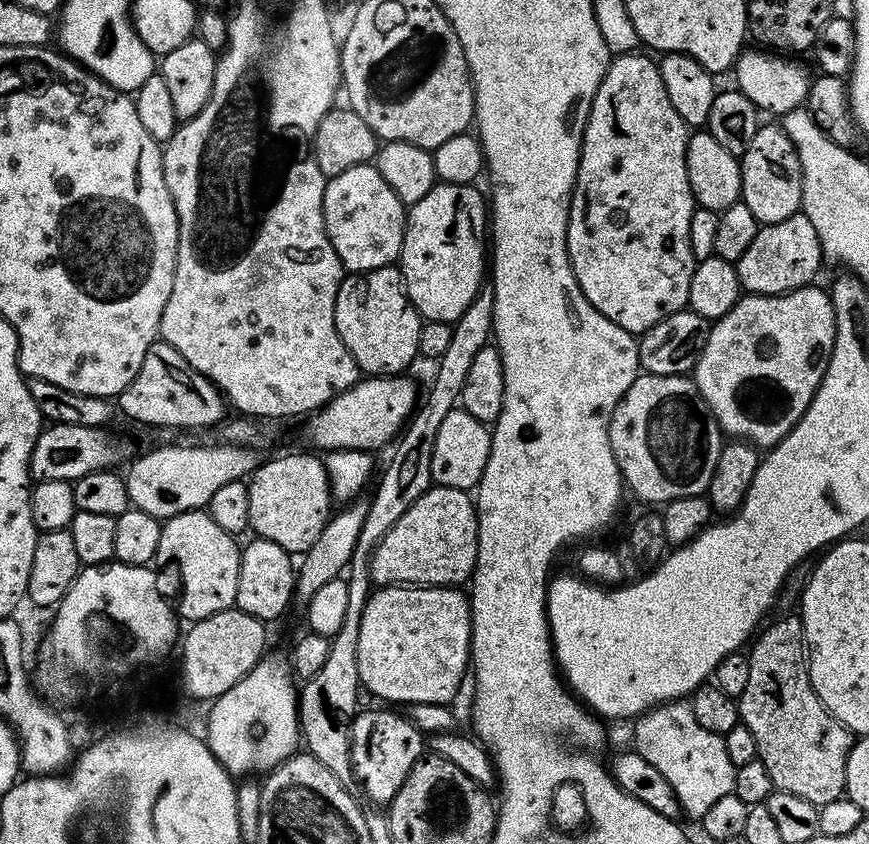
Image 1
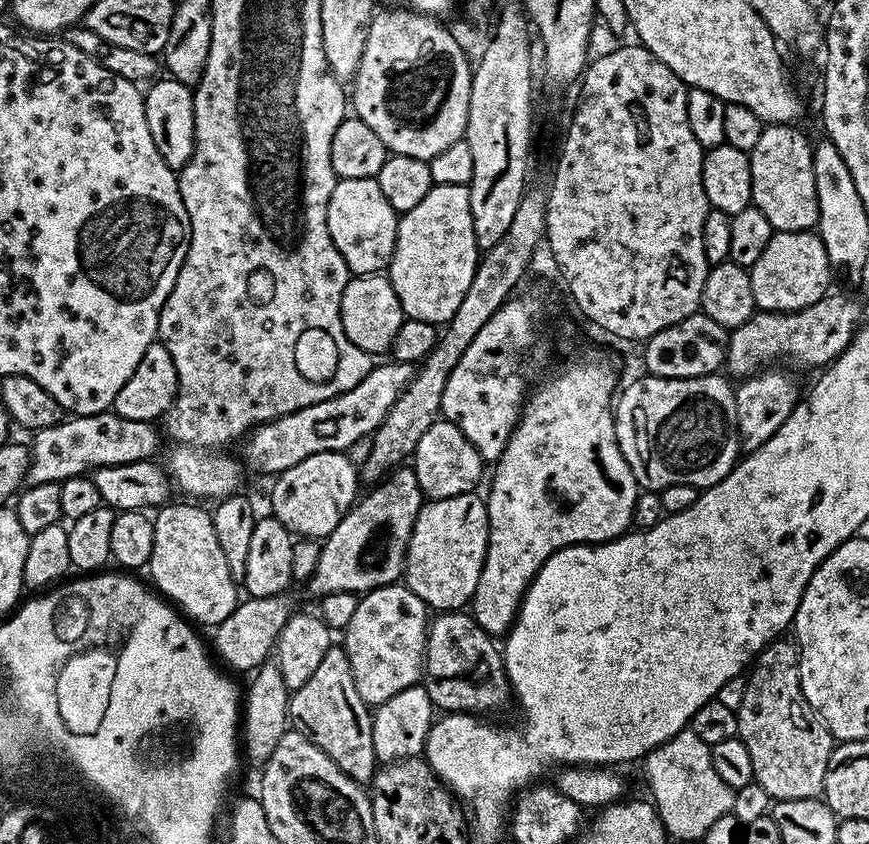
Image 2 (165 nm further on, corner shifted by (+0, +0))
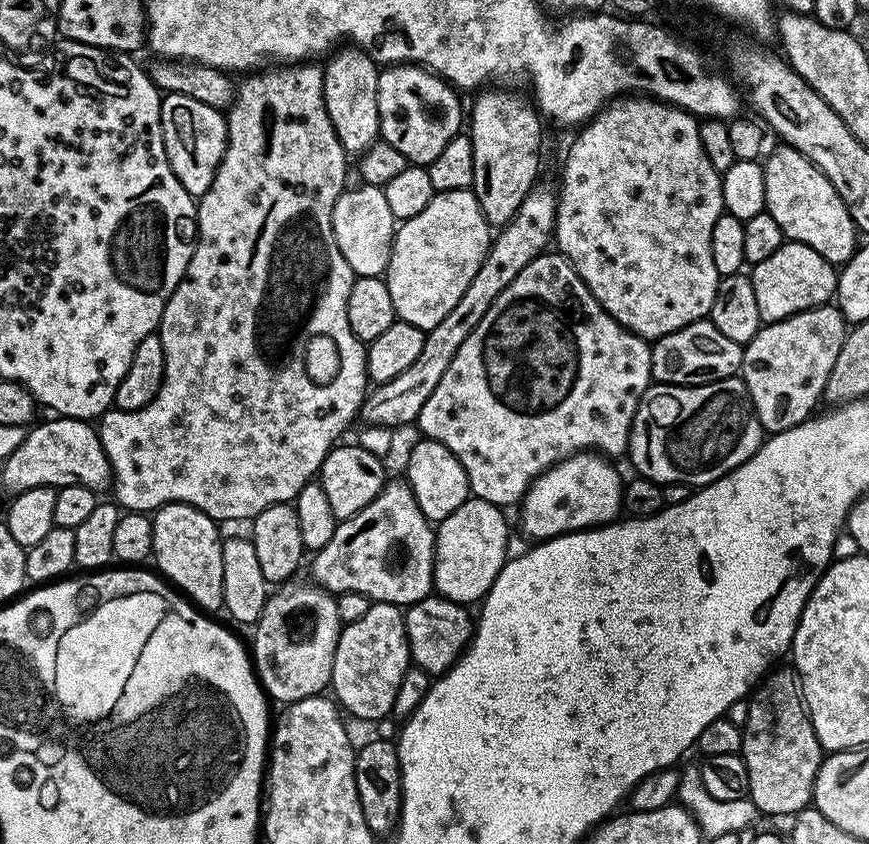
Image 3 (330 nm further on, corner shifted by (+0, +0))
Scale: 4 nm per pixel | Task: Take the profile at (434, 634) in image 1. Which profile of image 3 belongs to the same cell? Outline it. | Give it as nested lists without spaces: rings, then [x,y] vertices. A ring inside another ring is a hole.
[[[369,603],[366,614],[362,614],[358,622],[341,627],[338,646],[334,650],[331,695],[349,717],[357,716],[360,720],[391,717],[394,694],[398,694],[398,686],[408,667],[408,639],[401,605]]]

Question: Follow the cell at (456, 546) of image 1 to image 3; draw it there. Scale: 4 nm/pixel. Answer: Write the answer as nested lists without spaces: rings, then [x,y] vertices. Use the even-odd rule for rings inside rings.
[[[469,498],[445,520],[435,525],[434,564],[432,586],[437,596],[465,606],[483,601],[484,595],[494,586],[494,578],[509,559],[508,524],[504,521],[501,505]]]

